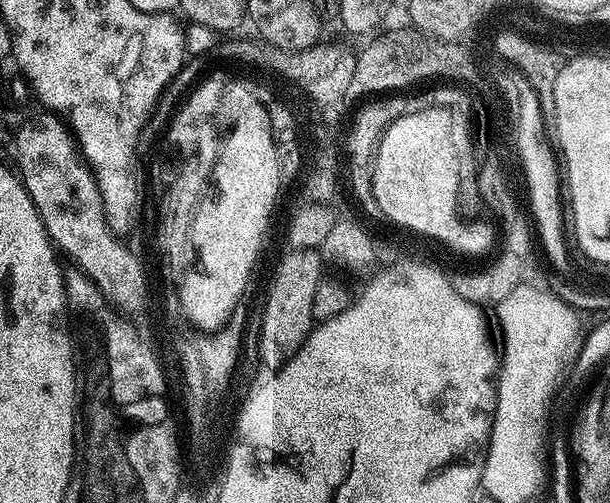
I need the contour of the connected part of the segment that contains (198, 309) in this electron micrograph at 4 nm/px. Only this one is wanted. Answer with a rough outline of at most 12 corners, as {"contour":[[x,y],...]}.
{"contour":[[271,111],[231,135],[231,189],[195,219],[199,273],[177,298],[223,326],[281,185]]}

